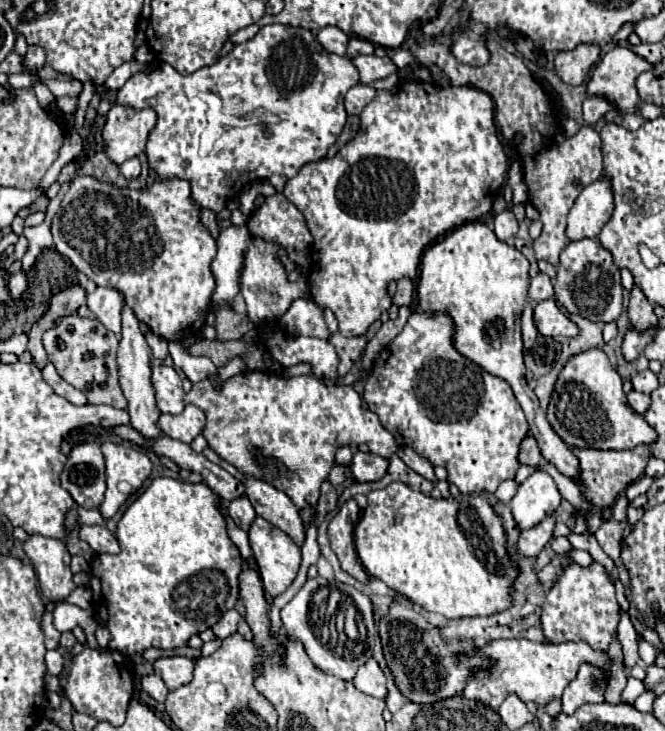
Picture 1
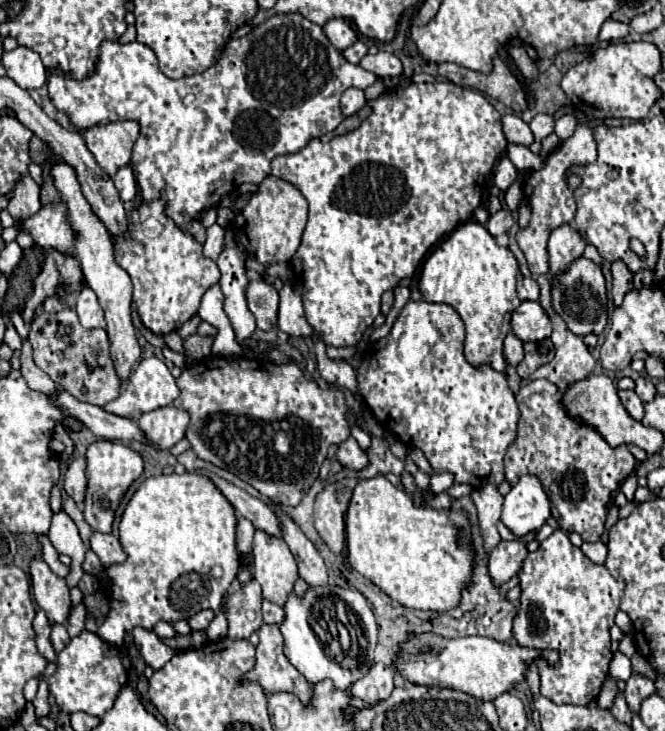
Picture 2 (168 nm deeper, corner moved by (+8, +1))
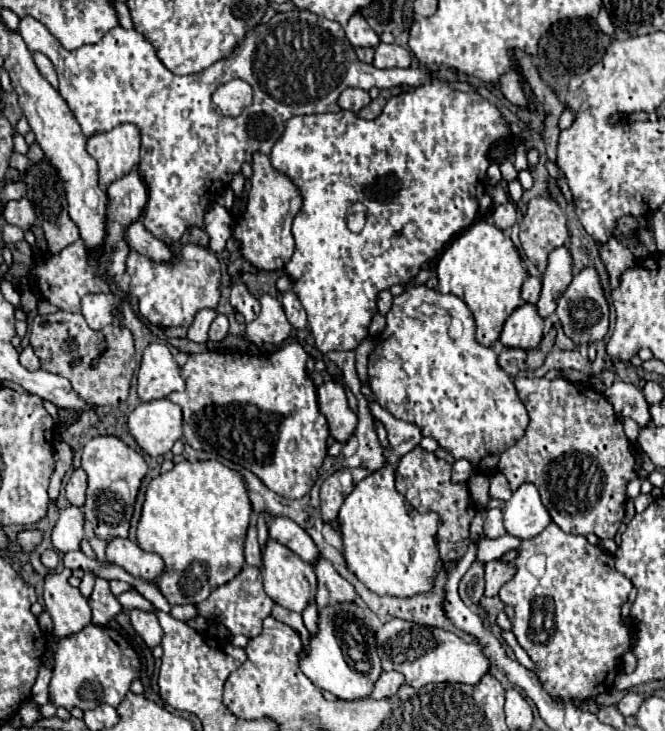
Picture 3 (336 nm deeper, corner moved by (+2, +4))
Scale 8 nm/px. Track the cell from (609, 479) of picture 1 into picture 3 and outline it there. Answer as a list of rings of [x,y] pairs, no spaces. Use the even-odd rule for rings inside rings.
[[[514,378],[514,388],[526,406],[530,422],[526,434],[514,446],[510,446],[510,450],[500,454],[500,472],[508,478],[512,492],[522,484],[532,482],[538,488],[542,504],[546,506],[552,522],[556,522],[562,530],[584,536],[592,532],[600,540],[614,538],[624,518],[626,486],[638,476],[636,458],[630,452],[630,440],[626,438],[614,408],[592,384],[574,384],[564,378]]]

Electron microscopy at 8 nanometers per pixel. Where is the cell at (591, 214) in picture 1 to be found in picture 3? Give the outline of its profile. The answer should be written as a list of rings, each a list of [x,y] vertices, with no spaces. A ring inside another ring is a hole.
[[[560,246],[548,258],[548,268],[542,278],[540,300],[536,304],[538,314],[544,320],[556,310],[556,302],[570,282],[572,282],[572,256],[568,246]]]

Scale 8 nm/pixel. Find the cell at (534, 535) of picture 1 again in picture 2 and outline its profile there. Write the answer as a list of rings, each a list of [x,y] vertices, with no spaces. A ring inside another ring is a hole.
[[[514,539],[514,541],[500,541],[496,549],[490,553],[488,571],[496,585],[506,583],[510,577],[514,577],[520,571],[520,565],[524,557],[528,555],[526,543]]]

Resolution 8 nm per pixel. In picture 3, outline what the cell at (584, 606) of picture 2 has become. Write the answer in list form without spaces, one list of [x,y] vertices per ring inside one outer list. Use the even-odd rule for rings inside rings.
[[[552,522],[536,538],[520,542],[518,556],[510,564],[516,566],[516,574],[500,588],[498,598],[514,608],[512,632],[534,662],[546,692],[566,700],[588,700],[610,690],[620,670],[622,656],[632,646],[628,628],[632,624],[620,614],[622,604],[630,596],[632,582],[614,570],[614,556],[592,546],[584,536],[562,532]]]

